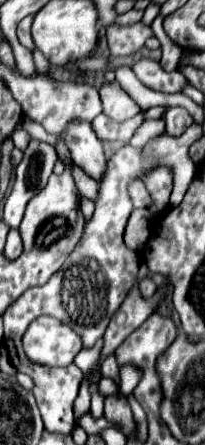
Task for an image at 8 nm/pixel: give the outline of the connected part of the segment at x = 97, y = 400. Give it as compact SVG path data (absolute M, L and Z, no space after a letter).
M97 373L97 377L93 377L93 389L91 389L91 395L93 395L93 399L91 399L91 415L97 419L97 417L101 417L103 415L103 399L105 397L101 397L99 393L97 393L97 379L99 379L101 375Z

